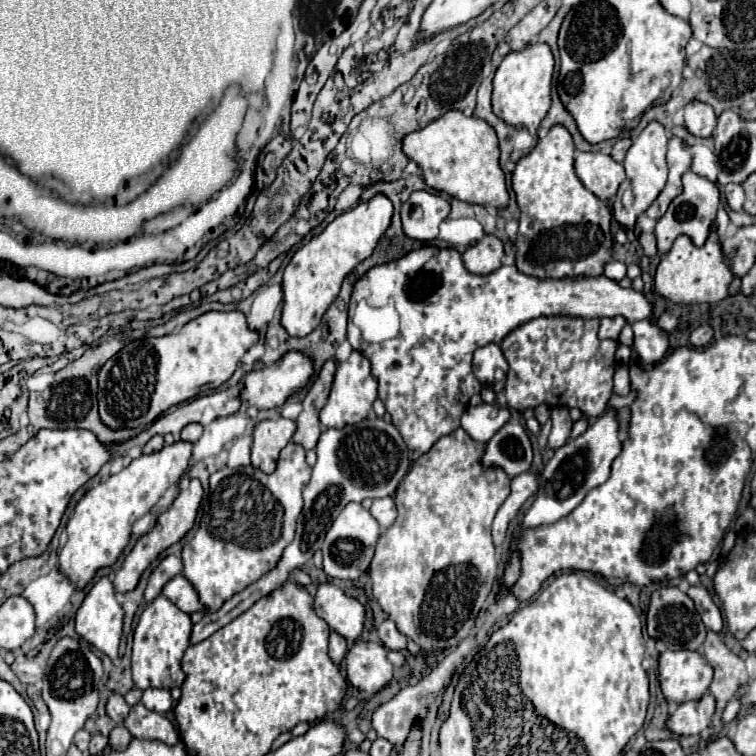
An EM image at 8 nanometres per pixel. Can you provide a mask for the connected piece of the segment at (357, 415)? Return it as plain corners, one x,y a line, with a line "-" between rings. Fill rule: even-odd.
353,351
347,361
337,365
337,373
333,379
329,401
321,409
321,415
319,415
321,425
325,429
329,429
329,427
343,429
345,425
355,425
368,417
375,399
377,399
377,379
371,373
371,363
359,351

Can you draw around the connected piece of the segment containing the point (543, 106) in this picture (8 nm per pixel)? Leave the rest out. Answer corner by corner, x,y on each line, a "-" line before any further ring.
535,43
525,47
523,51
509,53
493,77
493,113
503,119
511,127
525,127
531,135
535,135
541,119
547,115
551,107
551,79
553,79
555,59
551,49
545,43

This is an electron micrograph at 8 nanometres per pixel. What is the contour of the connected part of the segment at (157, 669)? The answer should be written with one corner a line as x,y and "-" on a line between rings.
159,595
151,605
145,607
133,635
131,667
133,667
135,687
145,691
149,687
173,689
173,687
183,685
185,673
181,669
181,659
183,659
185,649
189,647
191,629
193,629
191,617
163,595

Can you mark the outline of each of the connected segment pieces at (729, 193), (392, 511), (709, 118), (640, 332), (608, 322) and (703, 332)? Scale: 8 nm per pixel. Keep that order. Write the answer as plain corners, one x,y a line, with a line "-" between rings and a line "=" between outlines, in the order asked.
737,183
725,185
725,199
727,199
727,205
729,205
733,211
741,211
741,209
743,209
743,201
745,201
743,187
737,185
=
383,497
383,499
373,499
371,505
371,515
377,519
377,523
381,525
381,529
389,529
393,525
393,521
397,519
397,507
393,497
=
691,101
685,107
685,129
691,135
705,139
705,137
711,137
715,127
717,127
717,117
711,105
705,105
701,101
=
647,319
635,321
631,327
635,333
633,351
641,357
641,363
645,367
657,365
657,361
661,361
669,351
669,335
=
613,317
613,319
601,319
601,329
599,329
599,339
615,339
619,337
621,329
625,327
623,317
=
701,325
701,327
697,327
697,329
691,333
689,343
691,343
693,347
705,347
711,339
713,339
713,329
711,329
709,325

